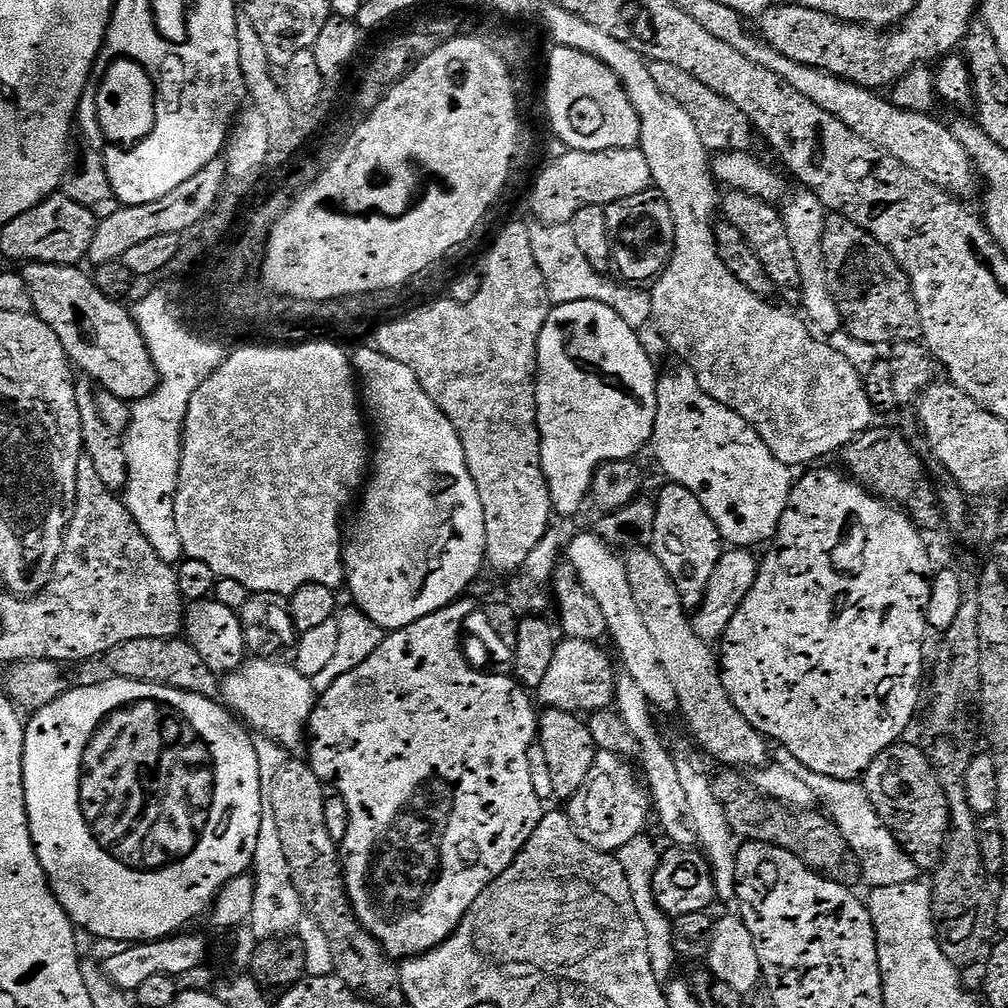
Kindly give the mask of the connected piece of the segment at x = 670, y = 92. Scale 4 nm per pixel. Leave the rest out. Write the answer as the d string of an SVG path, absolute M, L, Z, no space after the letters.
M654 60L649 63L648 69L650 75L654 77L654 82L658 82L658 90L662 90L662 94L678 102L678 106L682 106L682 110L690 114L690 119L694 121L694 127L698 129L698 135L702 138L702 146L706 146L709 153L748 152L751 149L754 129L746 114L738 110L738 106L734 106L729 100L710 90L710 86L702 86L698 78L686 74L686 70L678 70L678 66L670 62Z

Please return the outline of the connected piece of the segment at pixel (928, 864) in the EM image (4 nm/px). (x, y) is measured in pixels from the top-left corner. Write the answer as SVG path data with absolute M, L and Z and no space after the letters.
M897 742L882 750L882 754L878 754L878 758L874 758L874 762L870 762L870 766L864 771L862 783L876 813L900 843L900 849L916 863L917 869L934 870L944 856L944 846L948 842L948 833L952 826L952 811L948 808L948 795L938 778L936 768L930 762L928 753L919 743L904 743Z

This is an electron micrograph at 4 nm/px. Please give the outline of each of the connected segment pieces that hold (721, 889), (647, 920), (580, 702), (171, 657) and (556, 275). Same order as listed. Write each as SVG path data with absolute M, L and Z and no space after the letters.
M689 741L686 742L673 745L672 757L677 767L681 785L685 787L686 798L690 807L692 807L694 822L697 824L699 836L697 843L712 868L717 899L721 903L723 901L732 901L733 903L738 896L737 862L742 838L730 826L729 820L726 818L725 808L714 795L713 777L710 772L708 774L709 761L707 757L695 745L692 745Z
M643 832L626 842L625 846L620 847L618 852L615 853L615 857L622 866L623 873L626 874L631 893L634 894L634 902L639 917L646 927L647 944L650 946L651 966L653 967L654 976L662 984L669 983L675 975L673 972L676 960L678 961L678 953L673 938L673 919L659 906L653 886L653 878L658 865L660 865L661 853L656 850L648 834Z
M561 639L558 650L554 650L554 662L550 662L550 670L546 678L542 678L542 686L538 690L539 703L544 708L557 708L577 714L591 714L608 710L613 707L616 698L617 669L612 669L612 664L600 653L601 645L595 640L569 640Z
M134 638L134 642L126 642L114 650L110 650L106 657L106 663L113 677L121 680L137 680L147 684L161 684L167 688L177 688L183 692L193 692L199 696L205 696L208 700L216 700L222 692L221 677L202 659L202 654L194 650L194 646L184 638L163 640L162 638Z
M537 223L530 234L530 246L534 246L534 259L538 261L538 270L542 270L542 278L546 278L546 290L553 305L566 302L602 302L615 310L624 319L626 326L644 330L644 327L652 324L651 291L629 286L619 279L611 280L611 275L590 266L586 254L578 250L578 241L574 239L568 224Z

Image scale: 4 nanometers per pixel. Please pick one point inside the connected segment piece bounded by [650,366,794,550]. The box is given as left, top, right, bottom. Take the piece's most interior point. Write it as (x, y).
(710, 449)

